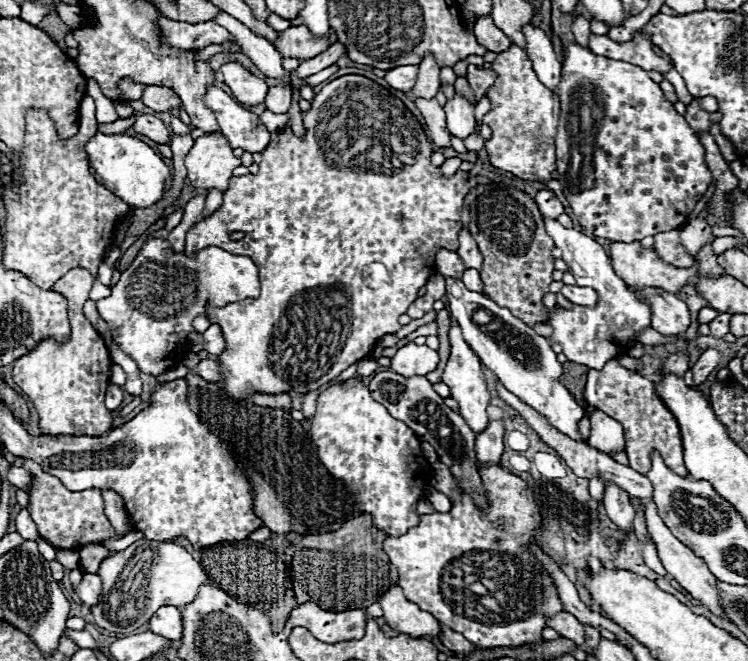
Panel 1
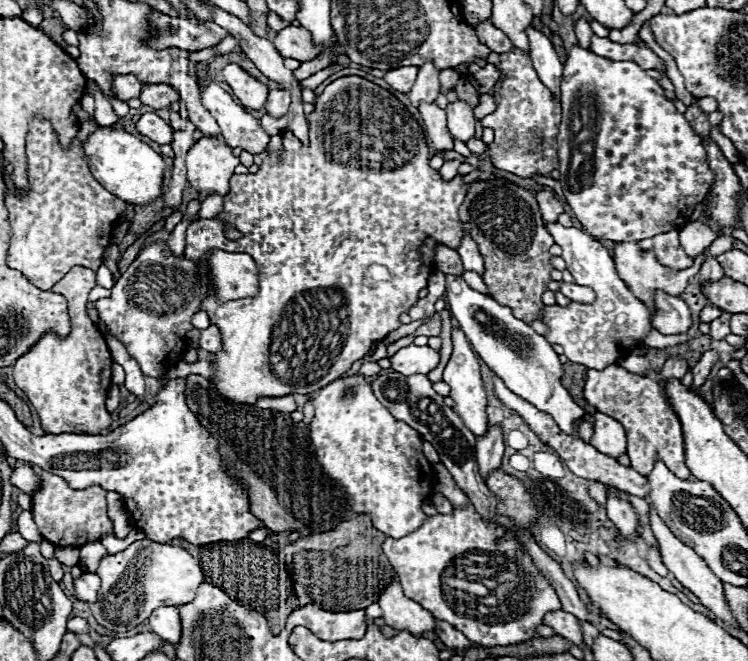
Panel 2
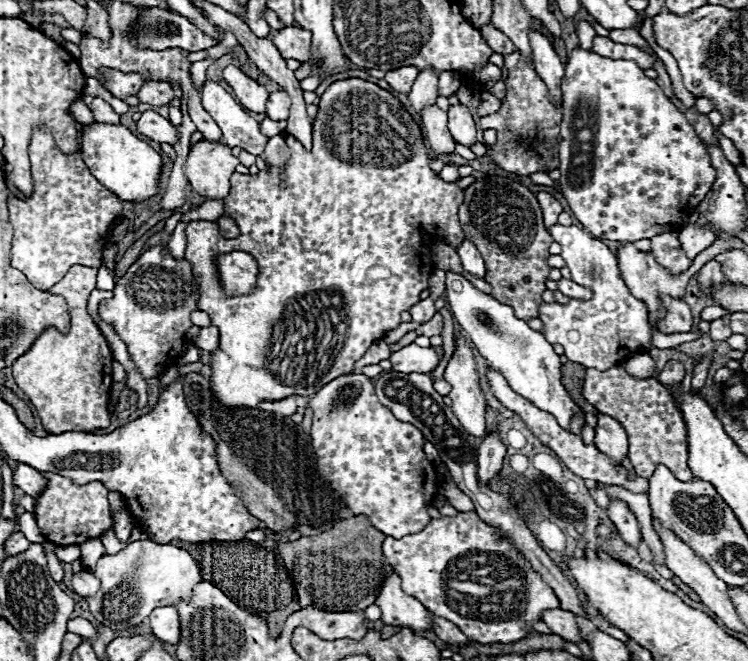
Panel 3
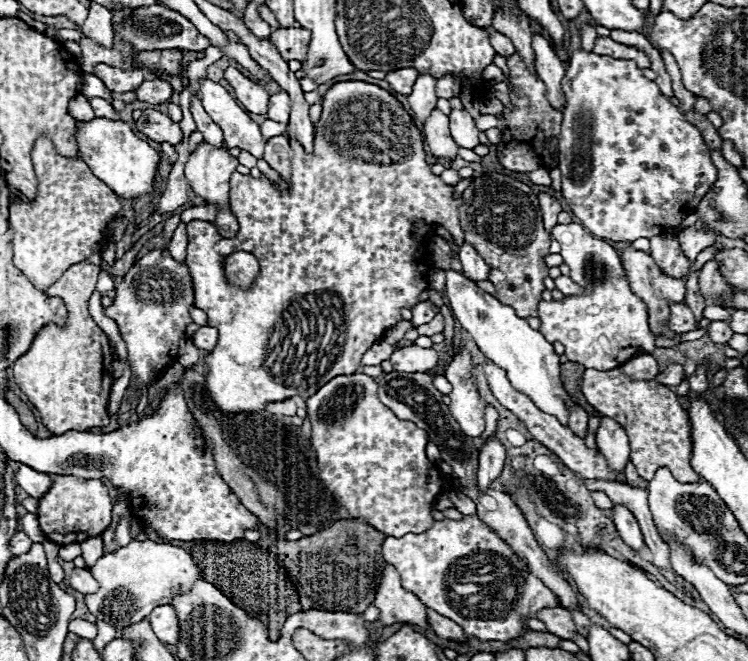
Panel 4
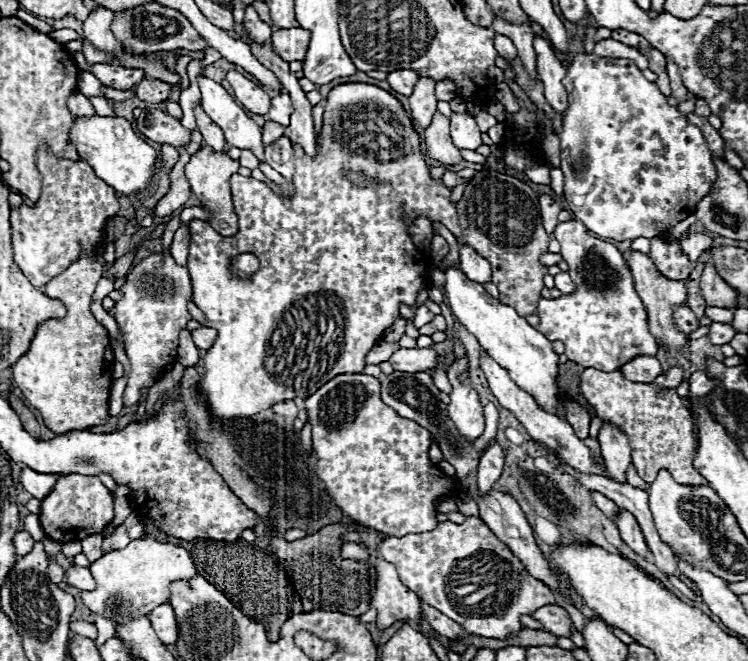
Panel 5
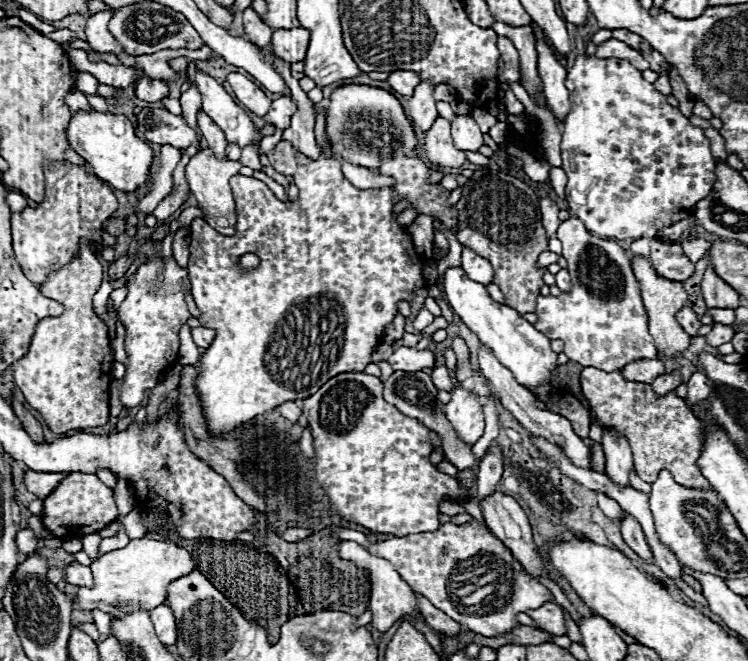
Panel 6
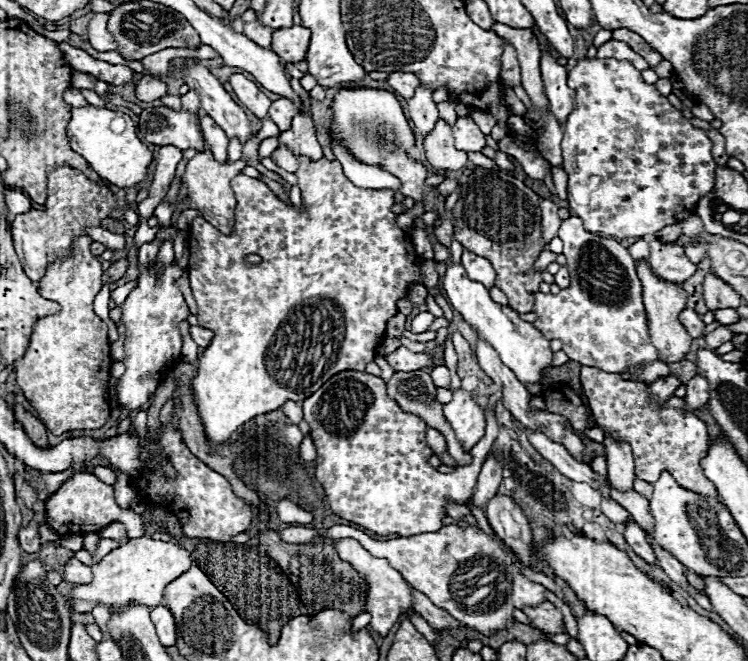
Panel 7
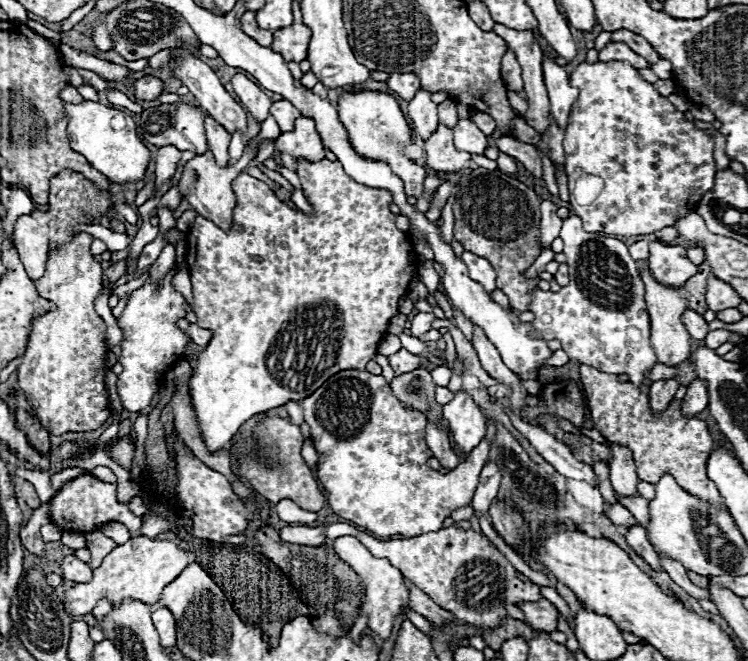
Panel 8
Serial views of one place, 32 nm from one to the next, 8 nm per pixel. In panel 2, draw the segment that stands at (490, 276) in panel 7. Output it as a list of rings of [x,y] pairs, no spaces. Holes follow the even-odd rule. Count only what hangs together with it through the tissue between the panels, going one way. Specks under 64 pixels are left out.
[[[464,234],[464,238],[462,238],[458,254],[460,254],[462,262],[464,262],[464,270],[472,270],[472,272],[478,272],[482,276],[482,272],[484,272],[484,260],[482,260],[482,254],[478,252],[474,240],[468,234]]]

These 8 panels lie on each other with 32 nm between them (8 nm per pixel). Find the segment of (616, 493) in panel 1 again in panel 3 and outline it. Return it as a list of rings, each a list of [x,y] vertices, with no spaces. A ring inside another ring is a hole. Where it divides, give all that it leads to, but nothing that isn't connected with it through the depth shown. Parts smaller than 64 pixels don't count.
[[[612,500],[610,506],[608,506],[608,516],[616,524],[618,534],[626,540],[626,544],[634,544],[638,548],[640,542],[642,542],[642,536],[640,536],[636,516],[630,512],[630,508],[624,502],[614,502]]]

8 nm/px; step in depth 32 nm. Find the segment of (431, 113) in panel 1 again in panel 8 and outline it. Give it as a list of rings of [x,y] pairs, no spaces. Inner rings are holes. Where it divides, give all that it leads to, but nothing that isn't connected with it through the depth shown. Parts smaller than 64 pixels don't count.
[[[438,126],[436,132],[424,142],[426,148],[426,166],[434,172],[460,172],[470,160],[468,152],[458,152],[454,148],[452,130],[446,126]]]

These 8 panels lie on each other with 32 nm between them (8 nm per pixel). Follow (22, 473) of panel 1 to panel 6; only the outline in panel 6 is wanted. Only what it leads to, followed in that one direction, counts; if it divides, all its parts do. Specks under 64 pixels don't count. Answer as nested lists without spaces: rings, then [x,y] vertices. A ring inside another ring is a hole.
[[[26,470],[24,482],[26,482],[28,490],[34,492],[38,498],[46,498],[50,492],[54,492],[54,488],[66,476],[68,476],[66,472],[34,472],[34,470]]]

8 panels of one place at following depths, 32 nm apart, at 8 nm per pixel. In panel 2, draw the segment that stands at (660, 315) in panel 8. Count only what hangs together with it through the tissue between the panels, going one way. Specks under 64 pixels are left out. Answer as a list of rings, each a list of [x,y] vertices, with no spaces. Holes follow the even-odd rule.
[[[720,236],[720,238],[716,238],[716,240],[712,242],[712,246],[710,246],[706,252],[702,252],[702,254],[698,254],[698,256],[694,258],[694,264],[692,264],[690,268],[680,270],[680,272],[674,272],[674,270],[662,266],[662,264],[656,260],[654,252],[650,252],[650,250],[640,250],[636,242],[620,242],[620,244],[616,244],[616,248],[614,248],[614,262],[616,262],[618,276],[628,284],[628,288],[632,290],[632,294],[634,294],[636,298],[640,298],[640,300],[652,310],[652,316],[654,316],[654,292],[656,292],[656,290],[670,292],[670,296],[680,296],[680,294],[686,290],[688,280],[698,274],[698,270],[700,270],[700,266],[702,266],[702,260],[706,260],[706,256],[718,256],[718,254],[730,250],[730,248],[732,248],[732,238],[730,238],[730,236]]]

